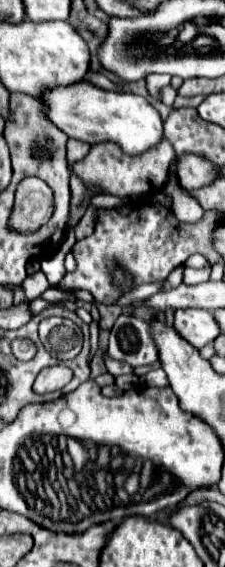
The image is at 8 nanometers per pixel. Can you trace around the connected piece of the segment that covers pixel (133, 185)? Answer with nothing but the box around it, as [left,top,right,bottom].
[75,137,175,205]

